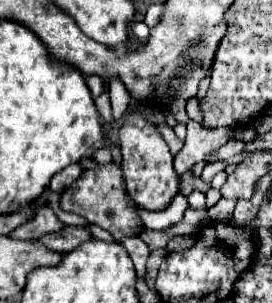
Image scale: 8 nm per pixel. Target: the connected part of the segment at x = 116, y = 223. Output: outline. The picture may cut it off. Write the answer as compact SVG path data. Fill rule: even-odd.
M116 163L98 165L96 169L82 171L82 175L72 183L72 187L62 191L60 209L86 217L90 223L96 223L102 229L110 231L118 241L122 241L124 237L136 237L142 231L142 219L138 217L136 207L130 203L124 191L122 169Z

